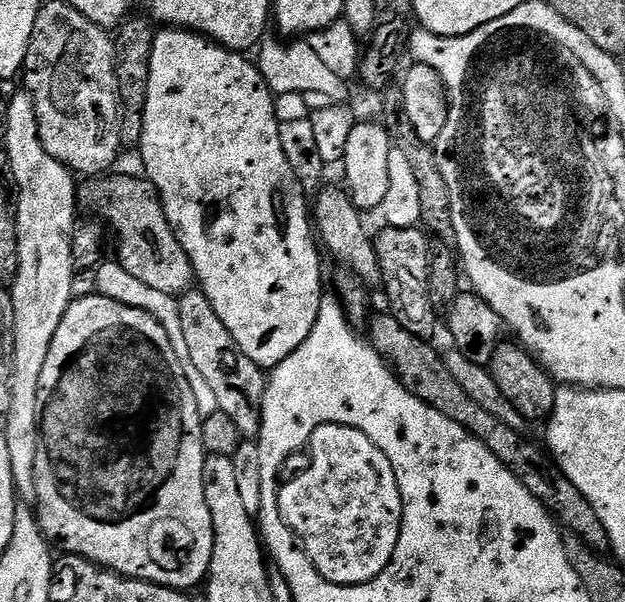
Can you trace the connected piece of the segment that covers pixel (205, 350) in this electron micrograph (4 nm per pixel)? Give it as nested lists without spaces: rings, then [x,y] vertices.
[[[191,290],[177,297],[180,310],[180,323],[184,329],[184,338],[188,345],[188,354],[196,370],[212,386],[216,394],[218,410],[228,414],[236,424],[239,437],[257,437],[262,425],[262,399],[268,379],[267,373],[248,354],[236,346],[232,334],[228,334],[228,326],[220,322],[216,310],[212,310],[212,302],[200,290]]]

